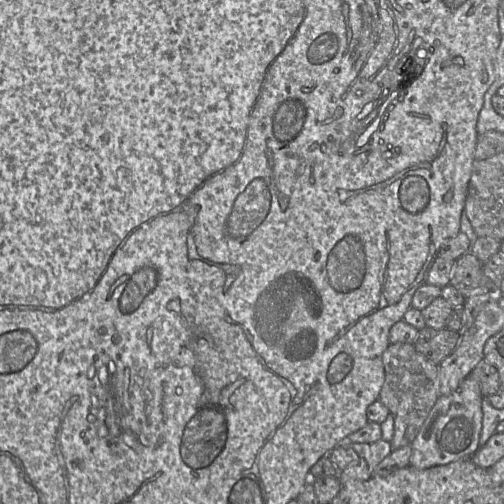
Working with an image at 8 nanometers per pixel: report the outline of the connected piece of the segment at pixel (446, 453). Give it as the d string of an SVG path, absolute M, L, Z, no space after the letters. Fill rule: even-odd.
M471 376L465 378L450 395L439 396L429 416L412 442L410 466L419 470L446 465L472 458L480 448L482 431L482 402L484 397L479 383Z

